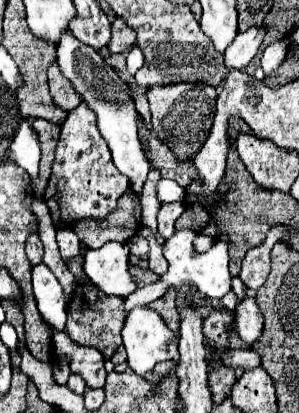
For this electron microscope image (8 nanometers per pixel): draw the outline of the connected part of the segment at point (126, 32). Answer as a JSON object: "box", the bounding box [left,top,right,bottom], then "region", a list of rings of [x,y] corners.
{"box":[107,17,137,53],"region":[[[119,17],[113,21],[113,37],[111,41],[107,43],[107,49],[111,53],[123,53],[127,51],[131,45],[135,45],[135,39],[137,39],[137,33],[133,33],[131,27],[125,25],[125,21],[121,21]]]}

